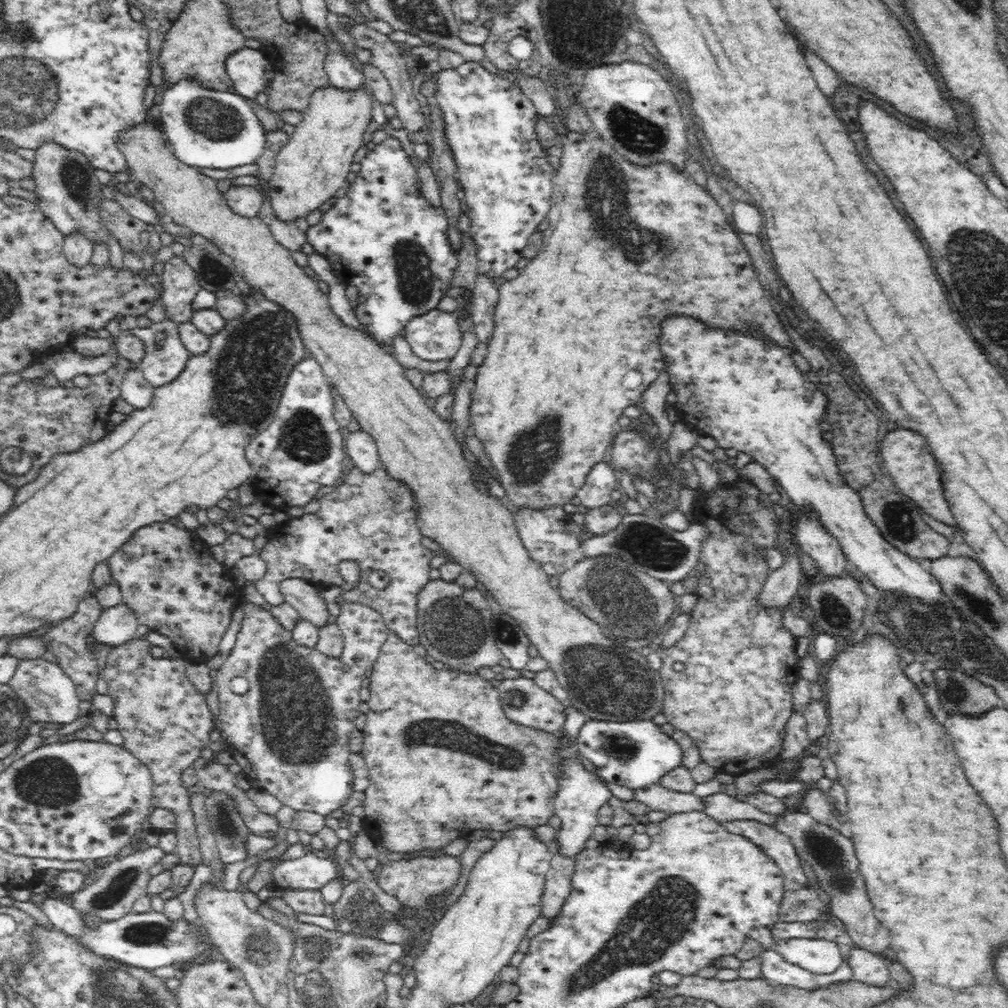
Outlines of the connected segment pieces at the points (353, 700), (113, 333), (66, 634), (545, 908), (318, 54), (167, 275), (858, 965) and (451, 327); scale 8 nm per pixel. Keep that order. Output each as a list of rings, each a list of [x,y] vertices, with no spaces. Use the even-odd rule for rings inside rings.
[[[342,601],[338,606],[340,614],[338,614],[336,619],[336,625],[343,634],[343,652],[338,657],[332,657],[320,653],[315,648],[298,645],[292,639],[290,631],[282,627],[280,623],[277,623],[270,611],[266,611],[261,606],[245,602],[243,606],[245,616],[241,624],[241,629],[237,634],[236,646],[226,657],[224,665],[216,672],[216,688],[218,689],[218,701],[220,702],[219,717],[222,720],[221,731],[228,736],[228,750],[234,757],[235,762],[242,768],[242,775],[250,783],[251,789],[262,789],[278,797],[278,800],[282,801],[283,805],[288,805],[297,811],[314,811],[326,816],[336,809],[340,809],[348,798],[352,796],[352,793],[355,792],[352,769],[349,765],[349,756],[352,752],[347,746],[347,740],[349,739],[349,733],[352,732],[356,718],[360,716],[360,703],[362,702],[360,699],[360,690],[363,688],[362,682],[366,678],[366,672],[370,668],[373,668],[376,660],[379,658],[379,651],[385,644],[390,632],[389,628],[385,625],[382,615],[372,610],[368,605]],[[234,678],[244,678],[244,680],[247,680],[248,691],[244,692],[244,694],[234,692],[234,688],[232,688],[232,680]]]
[[[118,318],[110,320],[106,324],[106,329],[110,332],[109,343],[111,347],[106,354],[98,358],[86,358],[77,352],[66,352],[53,354],[48,358],[47,366],[50,372],[54,374],[56,380],[66,382],[72,380],[76,376],[88,375],[96,376],[96,374],[104,374],[112,368],[120,368],[120,353],[116,349],[116,340],[120,336],[120,324]]]
[[[89,594],[80,601],[76,612],[71,617],[50,624],[50,628],[41,636],[46,650],[56,655],[59,668],[74,682],[76,693],[82,702],[92,703],[92,698],[98,694],[97,681],[101,676],[98,668],[98,648],[102,643],[95,639],[93,632],[102,610],[104,610],[103,604],[96,594]],[[90,638],[92,638],[92,644],[88,642]]]
[[[555,839],[550,842],[550,848],[552,851],[551,870],[545,876],[539,906],[541,916],[546,920],[552,920],[557,916],[565,898],[568,898],[571,893],[571,876],[575,865],[575,859],[565,859],[558,854]]]
[[[303,19],[288,22],[288,24],[292,26],[284,26],[284,28],[290,28],[290,34],[284,34],[286,38],[284,42],[280,42],[278,46],[262,44],[260,47],[275,72],[266,102],[267,108],[275,113],[284,109],[305,112],[315,92],[331,86],[324,67],[330,54],[326,37]]]
[[[173,255],[164,264],[162,279],[165,289],[162,304],[166,308],[166,318],[177,325],[191,322],[196,312],[193,303],[202,290],[194,269],[183,257]]]
[[[856,947],[850,952],[848,964],[854,973],[855,980],[866,986],[894,989],[901,986],[890,976],[888,961],[881,955]]]
[[[437,309],[410,320],[403,336],[412,352],[424,361],[449,361],[462,344],[463,332],[456,314]]]

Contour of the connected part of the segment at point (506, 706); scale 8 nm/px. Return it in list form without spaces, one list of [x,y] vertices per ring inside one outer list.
[[[522,677],[504,679],[502,682],[497,683],[497,688],[500,691],[501,705],[509,720],[532,729],[549,732],[553,735],[564,731],[566,706],[560,700],[557,700],[551,692],[540,688],[534,680]]]

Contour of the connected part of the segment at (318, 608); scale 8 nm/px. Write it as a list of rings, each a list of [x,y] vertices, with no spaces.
[[[285,578],[280,582],[279,589],[300,618],[315,624],[317,627],[328,624],[330,616],[327,604],[320,595],[320,587],[301,578]]]

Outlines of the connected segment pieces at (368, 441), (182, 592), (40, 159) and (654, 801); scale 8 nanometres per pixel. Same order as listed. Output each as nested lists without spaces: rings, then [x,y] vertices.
[[[361,429],[356,432],[345,432],[345,453],[352,458],[353,467],[357,467],[364,474],[383,468],[377,445],[372,437]]]
[[[173,521],[142,527],[108,559],[108,565],[112,569],[112,582],[122,589],[122,603],[134,609],[139,624],[169,637],[187,663],[201,663],[220,655],[220,642],[232,622],[232,612],[243,600],[242,587],[232,578],[230,568],[212,557],[210,547],[194,538],[194,532]]]
[[[47,140],[35,148],[36,163],[33,169],[36,181],[34,194],[38,197],[38,204],[44,210],[54,225],[65,235],[72,234],[79,229],[87,234],[94,244],[109,244],[109,232],[102,224],[102,219],[94,211],[94,200],[98,200],[101,185],[96,178],[96,168],[92,167],[88,158],[80,151],[64,147],[56,141]]]
[[[653,785],[634,791],[634,798],[648,805],[652,811],[669,812],[704,812],[704,799],[696,794],[674,792],[660,785]]]

